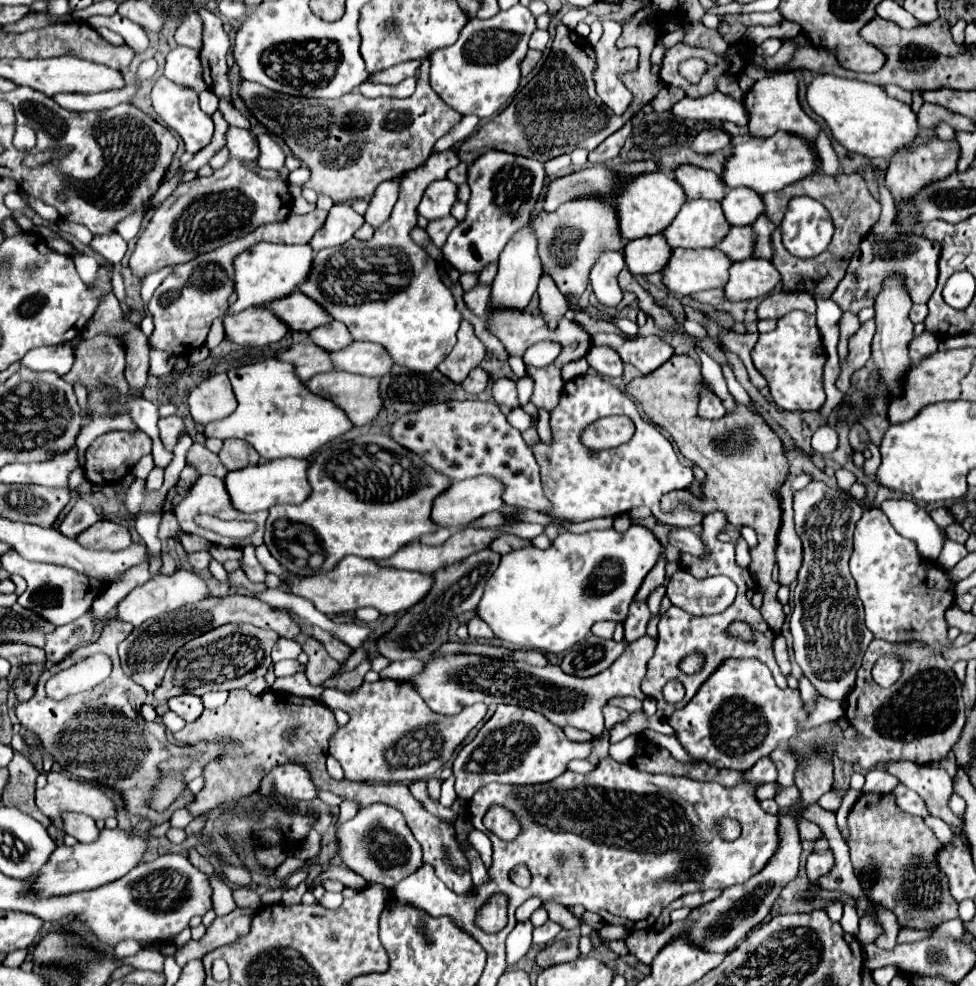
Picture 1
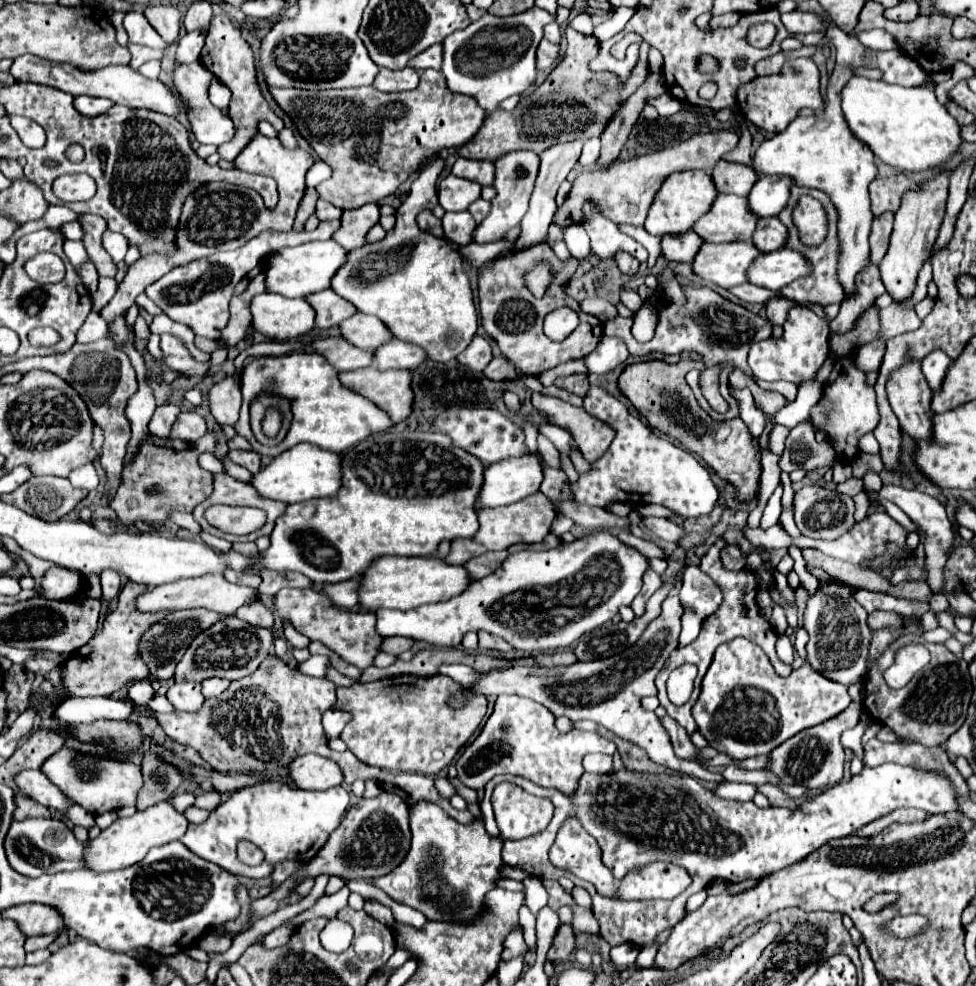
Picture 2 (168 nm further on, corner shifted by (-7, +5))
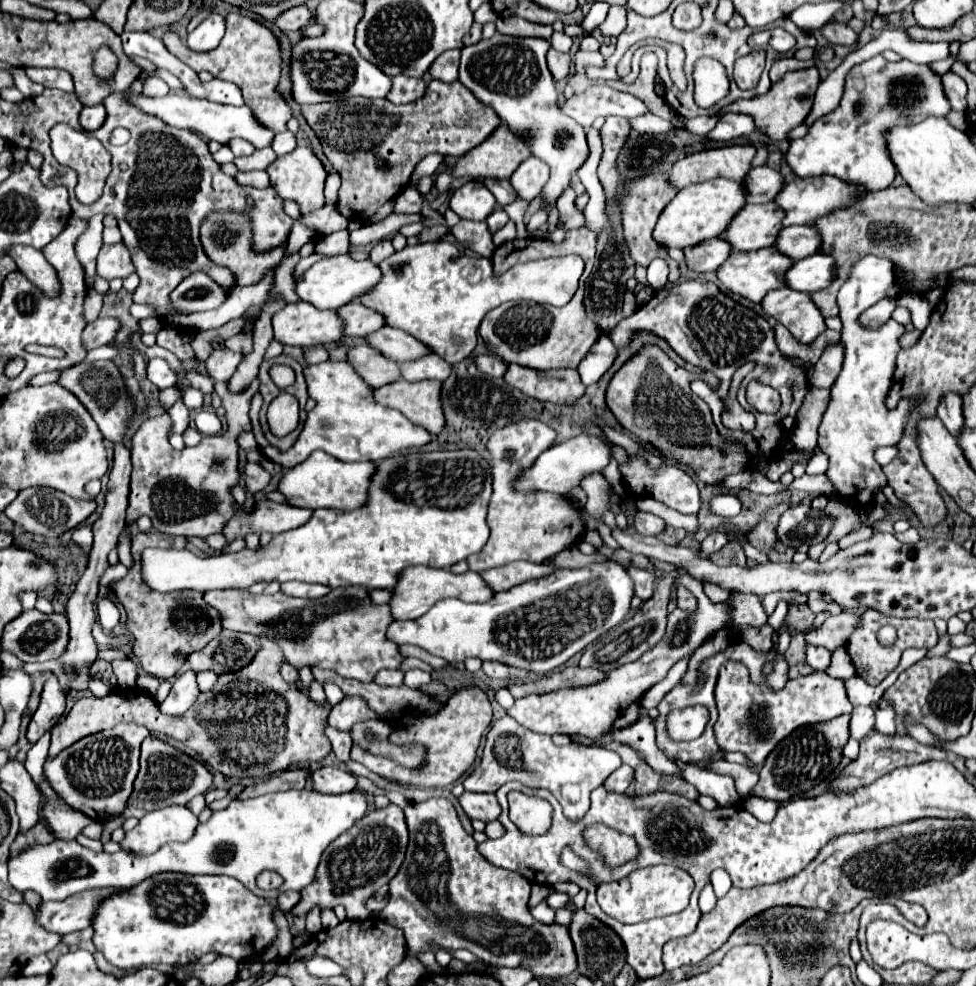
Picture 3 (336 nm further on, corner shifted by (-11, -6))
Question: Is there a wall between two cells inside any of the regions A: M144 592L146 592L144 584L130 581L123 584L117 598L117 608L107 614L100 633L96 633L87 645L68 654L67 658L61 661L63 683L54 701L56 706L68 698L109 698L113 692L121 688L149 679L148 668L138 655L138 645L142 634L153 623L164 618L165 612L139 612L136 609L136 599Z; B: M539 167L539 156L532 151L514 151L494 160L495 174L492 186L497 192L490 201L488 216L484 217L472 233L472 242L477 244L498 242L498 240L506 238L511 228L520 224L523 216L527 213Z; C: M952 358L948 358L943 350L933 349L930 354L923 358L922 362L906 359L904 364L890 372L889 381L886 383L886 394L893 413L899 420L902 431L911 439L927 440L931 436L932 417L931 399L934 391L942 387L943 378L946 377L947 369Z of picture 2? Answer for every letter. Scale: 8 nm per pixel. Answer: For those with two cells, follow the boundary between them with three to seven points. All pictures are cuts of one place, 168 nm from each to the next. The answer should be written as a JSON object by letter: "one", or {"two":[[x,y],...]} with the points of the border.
{"A":"one","B":"one","C":{"two":[[921,362],[921,371],[924,378],[927,384],[934,390]]}}

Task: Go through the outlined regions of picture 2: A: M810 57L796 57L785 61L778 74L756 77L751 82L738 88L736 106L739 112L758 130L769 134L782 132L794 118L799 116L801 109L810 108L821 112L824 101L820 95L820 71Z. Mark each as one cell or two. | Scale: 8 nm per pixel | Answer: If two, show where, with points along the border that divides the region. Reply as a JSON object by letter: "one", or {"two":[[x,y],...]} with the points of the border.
{"A":"one"}

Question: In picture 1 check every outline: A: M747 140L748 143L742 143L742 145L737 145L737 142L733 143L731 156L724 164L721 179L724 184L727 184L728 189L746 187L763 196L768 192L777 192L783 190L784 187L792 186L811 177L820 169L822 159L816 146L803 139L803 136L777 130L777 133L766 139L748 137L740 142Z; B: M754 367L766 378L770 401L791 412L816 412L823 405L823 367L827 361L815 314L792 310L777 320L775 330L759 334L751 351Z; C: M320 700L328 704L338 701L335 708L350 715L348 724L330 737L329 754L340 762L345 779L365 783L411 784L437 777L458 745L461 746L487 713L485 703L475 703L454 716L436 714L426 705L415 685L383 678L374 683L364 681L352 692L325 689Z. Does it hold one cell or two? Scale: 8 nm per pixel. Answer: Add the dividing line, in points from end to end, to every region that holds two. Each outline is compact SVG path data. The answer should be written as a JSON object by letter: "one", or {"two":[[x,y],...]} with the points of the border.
{"A":"one","B":"one","C":"one"}

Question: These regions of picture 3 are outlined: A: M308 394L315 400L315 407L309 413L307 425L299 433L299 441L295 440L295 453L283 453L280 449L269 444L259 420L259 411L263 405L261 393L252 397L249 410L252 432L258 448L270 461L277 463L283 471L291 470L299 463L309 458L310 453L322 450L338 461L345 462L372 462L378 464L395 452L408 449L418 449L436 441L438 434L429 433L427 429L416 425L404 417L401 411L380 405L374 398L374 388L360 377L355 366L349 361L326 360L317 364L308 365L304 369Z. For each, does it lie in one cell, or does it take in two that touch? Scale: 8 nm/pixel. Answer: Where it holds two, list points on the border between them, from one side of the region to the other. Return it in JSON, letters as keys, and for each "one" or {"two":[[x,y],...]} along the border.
{"A":"one"}

